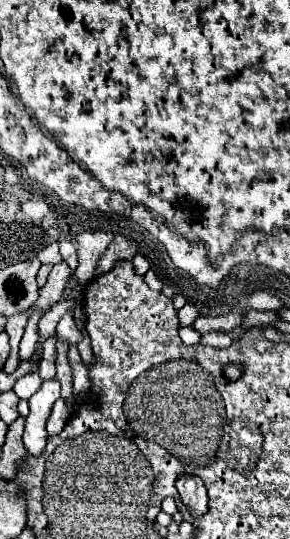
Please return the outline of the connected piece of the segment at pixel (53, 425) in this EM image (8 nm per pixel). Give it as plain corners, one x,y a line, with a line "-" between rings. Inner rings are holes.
59,398
55,402
52,408
50,418
46,423
46,430
48,434
49,435
59,434
63,430
64,426
66,425
66,422
68,422
69,417
70,414
68,412
65,400

